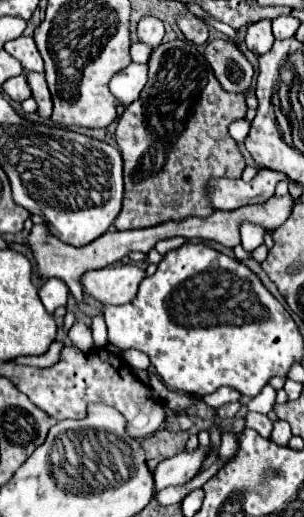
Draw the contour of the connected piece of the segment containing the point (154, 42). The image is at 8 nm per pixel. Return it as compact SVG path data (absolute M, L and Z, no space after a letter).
M142 16L142 20L138 22L138 38L152 48L160 46L164 38L164 24L156 16Z

